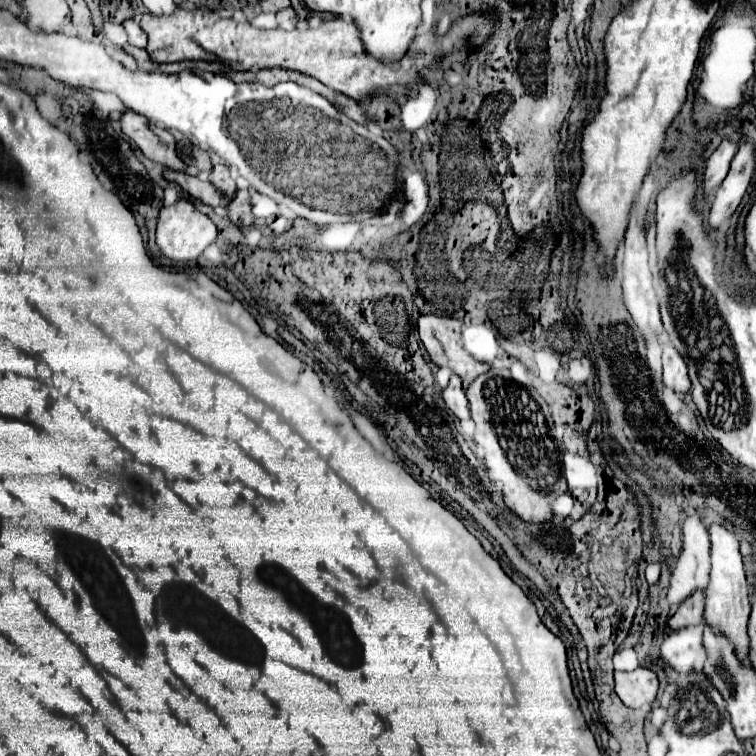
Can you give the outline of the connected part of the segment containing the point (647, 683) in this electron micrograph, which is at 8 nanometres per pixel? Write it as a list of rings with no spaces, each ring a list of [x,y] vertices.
[[[638,667],[630,673],[616,671],[616,695],[622,699],[626,707],[640,709],[654,703],[658,693],[658,677],[654,671],[646,667]]]

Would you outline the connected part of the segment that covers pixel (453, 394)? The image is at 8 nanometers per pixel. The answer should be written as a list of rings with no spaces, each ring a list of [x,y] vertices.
[[[452,375],[452,377],[450,377],[450,383],[448,383],[448,387],[442,391],[442,397],[444,397],[446,407],[448,407],[458,419],[468,419],[468,417],[470,417],[468,399],[466,399],[466,395],[464,395],[462,381],[460,381],[458,375]]]

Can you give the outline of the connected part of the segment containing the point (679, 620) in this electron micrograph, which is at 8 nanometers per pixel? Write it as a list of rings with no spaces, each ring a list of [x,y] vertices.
[[[700,589],[696,593],[692,593],[678,607],[678,611],[670,619],[670,627],[672,629],[680,629],[680,627],[688,627],[688,625],[702,623],[702,609],[704,609],[704,591]]]

